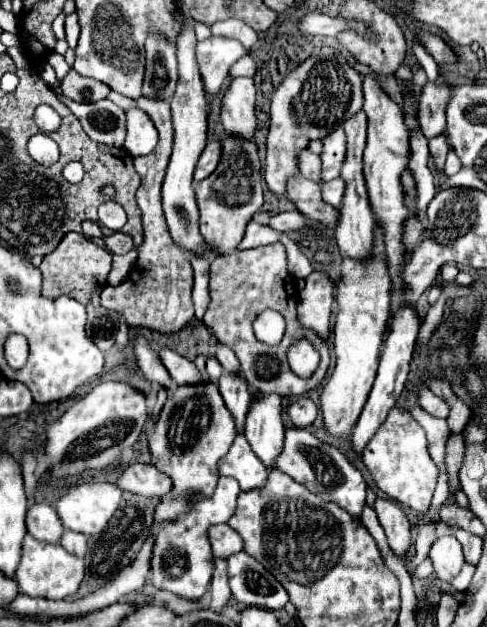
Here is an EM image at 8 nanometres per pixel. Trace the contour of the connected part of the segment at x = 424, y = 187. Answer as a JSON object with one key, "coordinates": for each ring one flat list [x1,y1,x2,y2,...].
{"coordinates":[[415,132,413,134,413,158,411,158,411,172,417,184,417,208,419,208,419,218,421,222,425,222,425,208,427,204,433,200,435,196,435,180,433,180,433,172,429,168,430,153,428,148,428,140,421,134]]}

